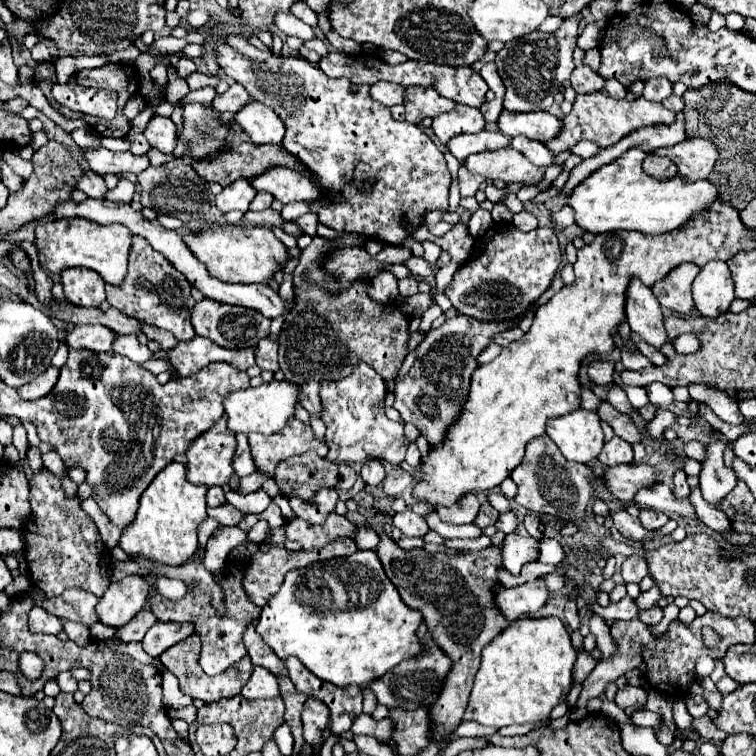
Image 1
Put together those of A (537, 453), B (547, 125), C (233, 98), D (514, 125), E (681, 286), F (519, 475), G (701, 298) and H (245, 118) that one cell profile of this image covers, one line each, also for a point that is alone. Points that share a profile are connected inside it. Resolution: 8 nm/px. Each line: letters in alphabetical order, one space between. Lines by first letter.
A F
B D
C
E
G
H

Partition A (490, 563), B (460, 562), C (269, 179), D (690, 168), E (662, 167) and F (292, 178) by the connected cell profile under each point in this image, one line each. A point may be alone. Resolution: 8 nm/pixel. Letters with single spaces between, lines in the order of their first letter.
A B
C F
D
E

